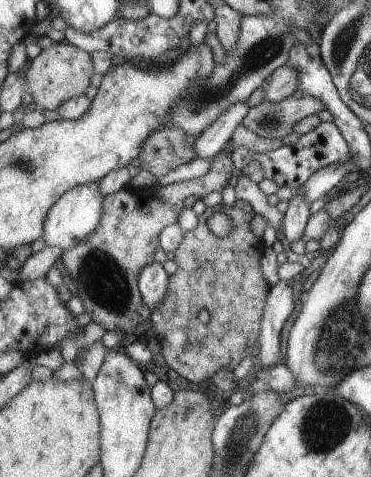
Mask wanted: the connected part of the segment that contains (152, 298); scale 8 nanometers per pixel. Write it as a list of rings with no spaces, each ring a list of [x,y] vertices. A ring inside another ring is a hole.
[[[151,263],[139,273],[139,293],[143,295],[143,304],[147,306],[147,315],[163,301],[167,293],[167,273],[159,263]]]

